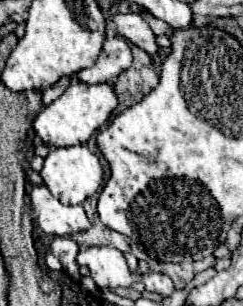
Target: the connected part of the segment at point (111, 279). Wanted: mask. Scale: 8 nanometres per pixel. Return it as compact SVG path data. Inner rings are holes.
M86 247L78 255L78 263L90 269L98 287L130 287L134 283L124 253L114 247Z

